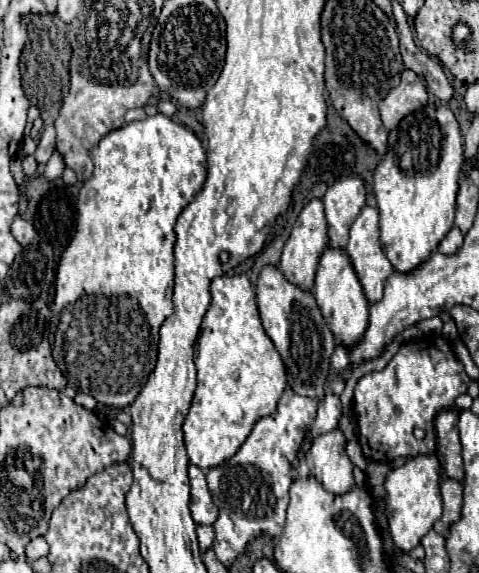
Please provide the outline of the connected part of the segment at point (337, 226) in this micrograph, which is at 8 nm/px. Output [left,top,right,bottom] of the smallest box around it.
[325,176,365,248]

